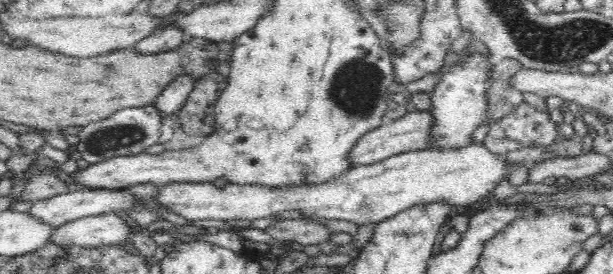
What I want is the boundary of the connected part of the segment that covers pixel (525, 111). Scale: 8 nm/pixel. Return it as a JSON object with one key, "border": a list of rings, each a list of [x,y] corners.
{"border":[[[522,102],[522,106],[516,112],[502,117],[500,122],[491,124],[482,143],[492,152],[505,155],[512,150],[528,146],[552,146],[560,135],[556,125],[550,120],[549,113],[540,112]]]}

